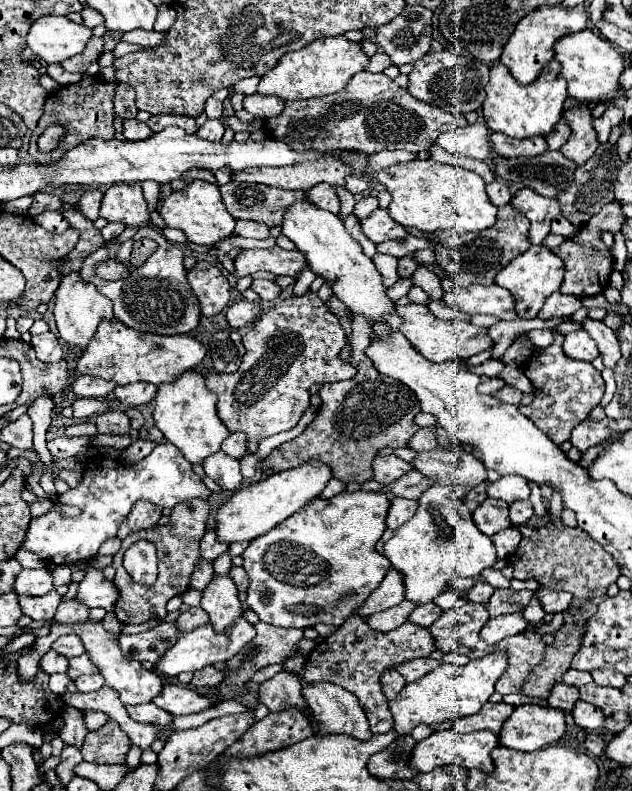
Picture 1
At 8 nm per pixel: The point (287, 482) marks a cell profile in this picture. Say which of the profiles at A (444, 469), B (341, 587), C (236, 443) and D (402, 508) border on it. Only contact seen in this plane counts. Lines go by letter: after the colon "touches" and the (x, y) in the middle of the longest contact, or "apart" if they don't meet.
A: apart
B: touches (284, 519)
C: apart
D: apart

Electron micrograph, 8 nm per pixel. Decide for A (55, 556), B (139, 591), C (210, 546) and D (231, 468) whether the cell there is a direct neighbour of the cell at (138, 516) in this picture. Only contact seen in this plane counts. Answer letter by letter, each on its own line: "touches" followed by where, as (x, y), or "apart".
A: touches (133, 506)
B: touches (138, 531)
C: apart
D: apart

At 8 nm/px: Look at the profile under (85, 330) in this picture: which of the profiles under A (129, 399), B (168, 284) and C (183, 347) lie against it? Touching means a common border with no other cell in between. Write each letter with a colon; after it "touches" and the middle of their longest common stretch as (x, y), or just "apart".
A: apart
B: touches (98, 290)
C: touches (95, 330)

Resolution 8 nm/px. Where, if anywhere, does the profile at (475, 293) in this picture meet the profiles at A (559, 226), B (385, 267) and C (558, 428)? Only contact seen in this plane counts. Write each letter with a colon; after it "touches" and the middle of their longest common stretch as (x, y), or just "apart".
A: apart
B: apart
C: apart

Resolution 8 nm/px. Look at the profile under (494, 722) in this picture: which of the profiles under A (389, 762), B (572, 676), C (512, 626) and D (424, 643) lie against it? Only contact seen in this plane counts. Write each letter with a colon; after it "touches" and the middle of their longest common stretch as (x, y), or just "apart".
A: apart
B: apart
C: apart
D: apart

